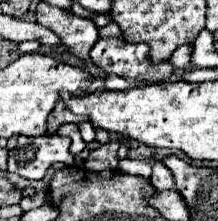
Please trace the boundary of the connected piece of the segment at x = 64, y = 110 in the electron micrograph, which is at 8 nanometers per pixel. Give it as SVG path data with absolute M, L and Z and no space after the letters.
M58 101L56 107L52 109L52 113L48 115L46 135L54 135L58 131L58 127L64 123L82 123L82 121L86 121L86 119L82 119L82 115L74 115L62 101Z

